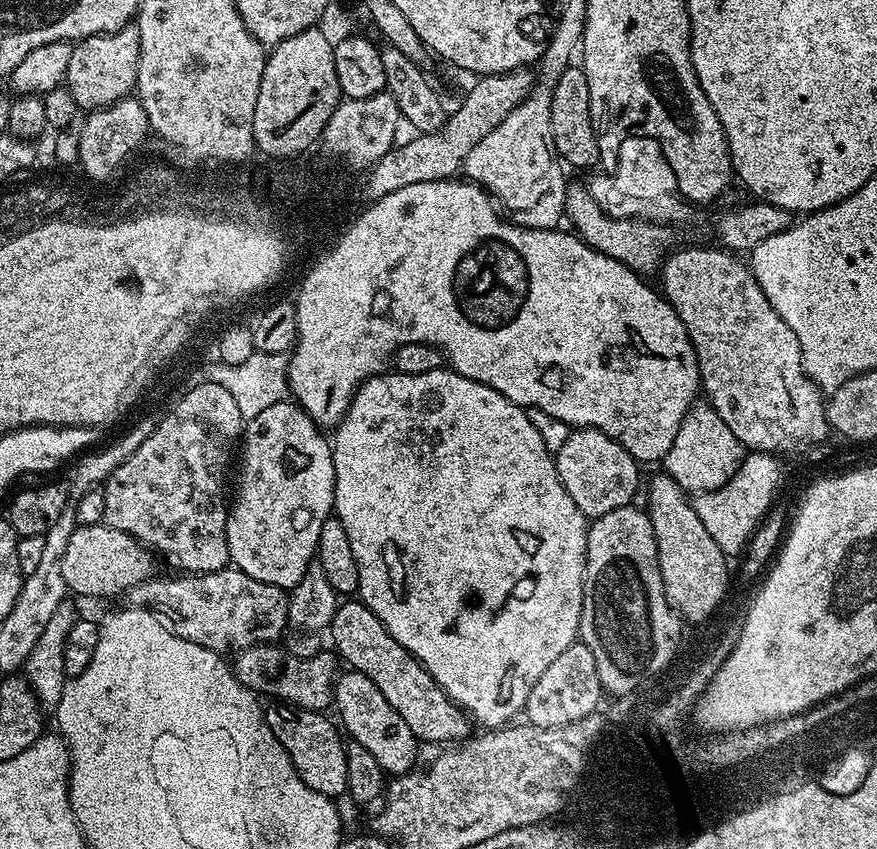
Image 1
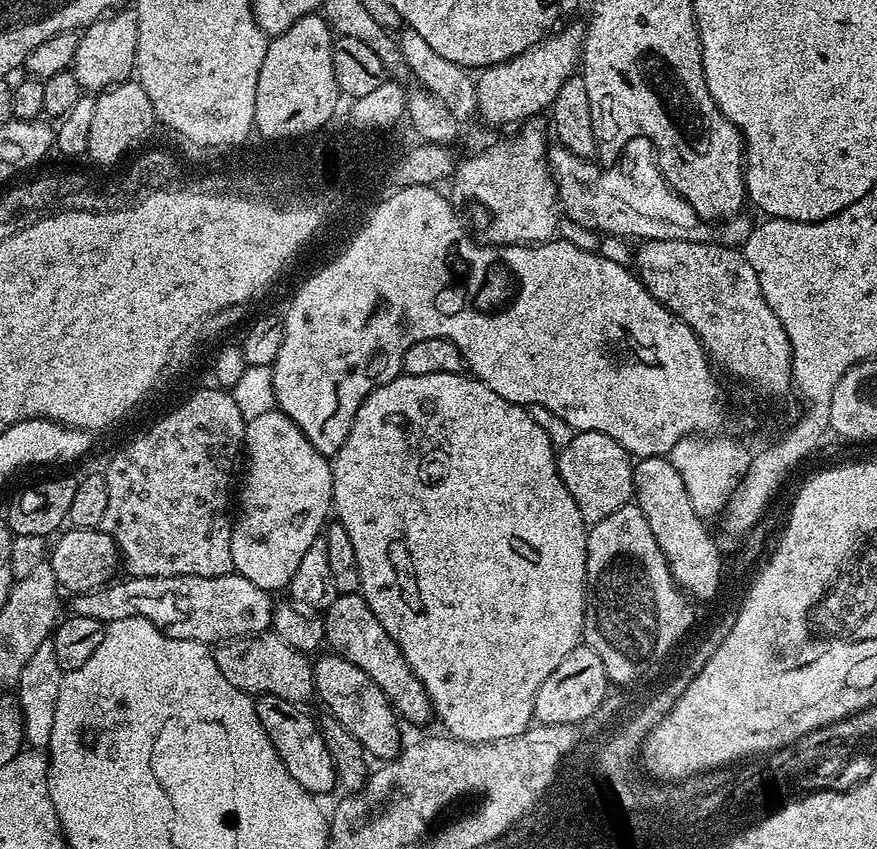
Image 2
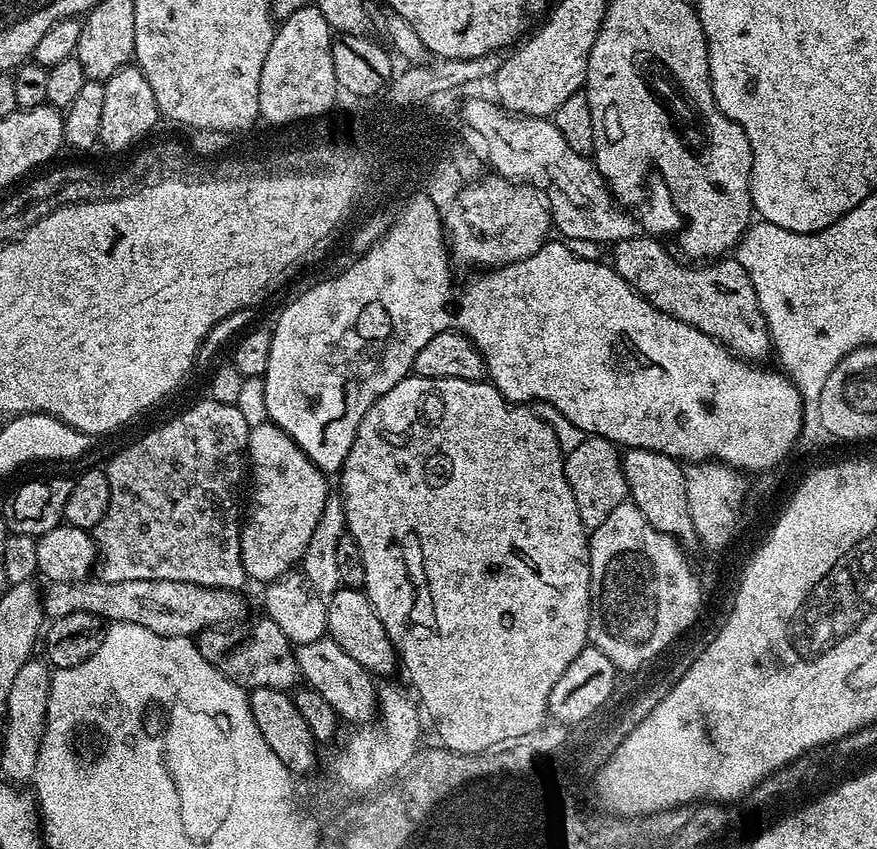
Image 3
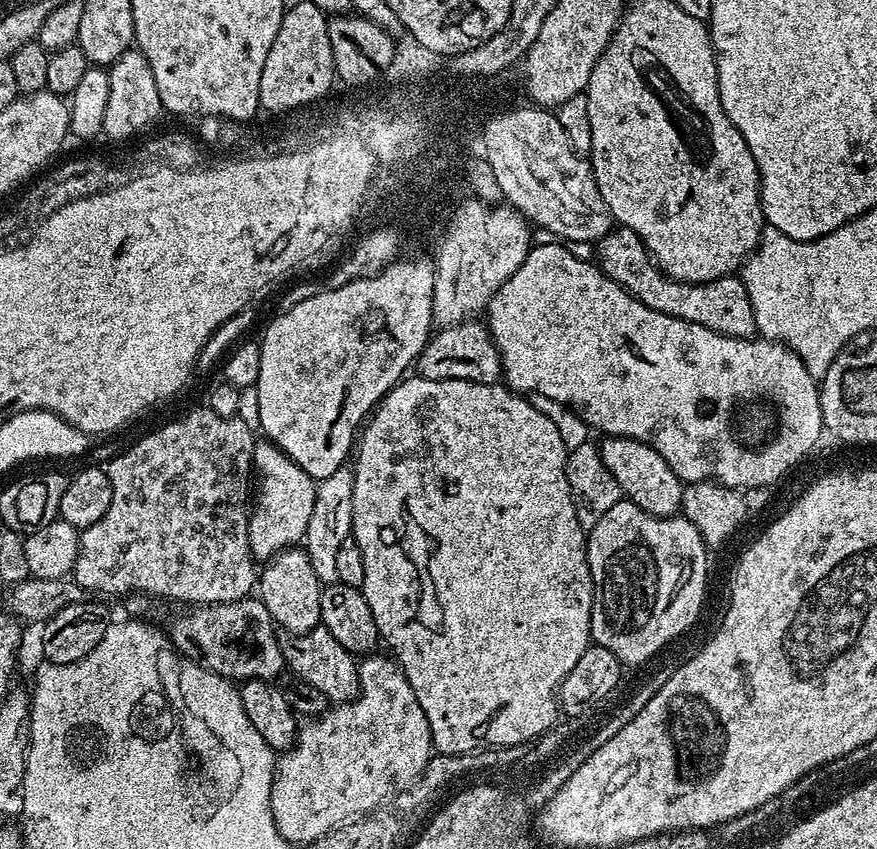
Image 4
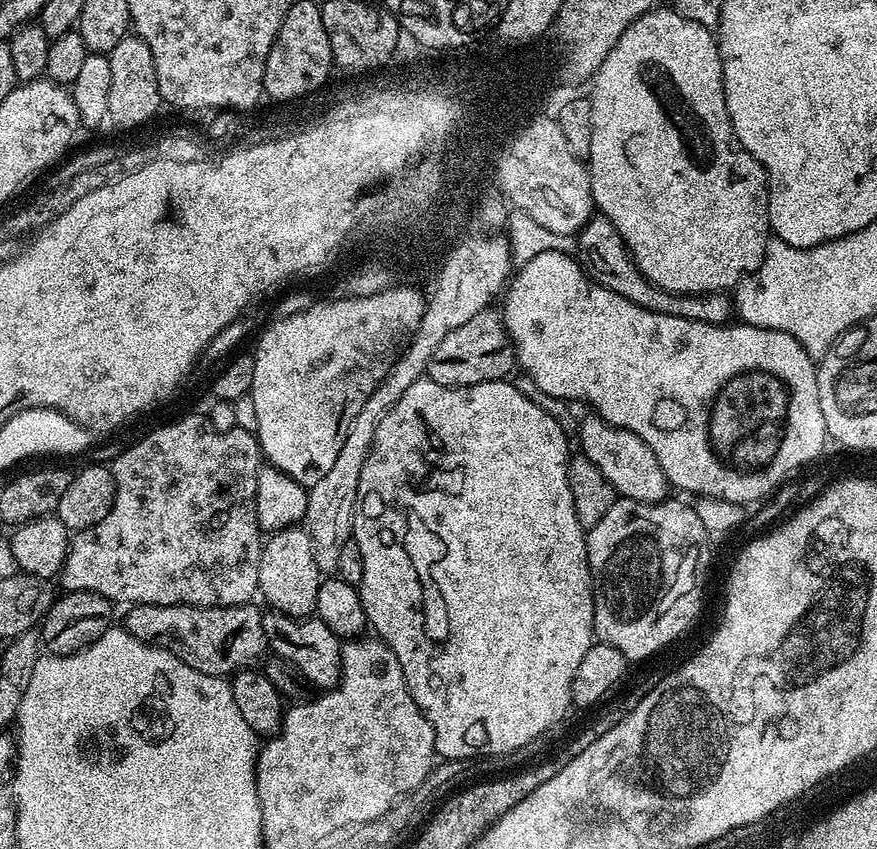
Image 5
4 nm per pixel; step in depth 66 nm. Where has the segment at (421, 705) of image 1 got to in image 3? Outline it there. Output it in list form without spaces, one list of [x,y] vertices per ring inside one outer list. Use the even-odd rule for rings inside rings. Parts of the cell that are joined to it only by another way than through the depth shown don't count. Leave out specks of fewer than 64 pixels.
[[[358,588],[336,589],[326,600],[326,633],[327,639],[338,642],[354,662],[358,662],[373,677],[388,678],[392,671],[397,671],[398,657],[382,622],[374,614],[372,604],[367,596]]]

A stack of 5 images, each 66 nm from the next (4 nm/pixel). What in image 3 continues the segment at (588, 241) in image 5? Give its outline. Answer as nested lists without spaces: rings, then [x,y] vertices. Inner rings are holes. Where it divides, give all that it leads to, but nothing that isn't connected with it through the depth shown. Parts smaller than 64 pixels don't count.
[[[641,235],[626,238],[611,245],[610,263],[617,274],[628,283],[639,296],[644,296],[650,306],[702,330],[710,338],[731,350],[735,356],[749,362],[764,362],[773,351],[772,339],[766,326],[766,318],[758,306],[754,286],[750,282],[747,270],[735,258],[717,258],[711,262],[692,263],[683,259],[675,260],[666,245],[660,244],[657,237]]]

